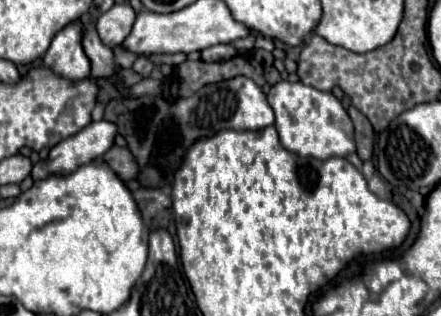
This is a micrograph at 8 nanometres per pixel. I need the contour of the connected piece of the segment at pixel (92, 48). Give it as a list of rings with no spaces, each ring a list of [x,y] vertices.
[[[92,17],[82,23],[82,47],[88,59],[92,61],[92,77],[104,77],[104,75],[116,73],[114,53],[110,47],[102,45],[102,41],[98,39],[96,23]]]

